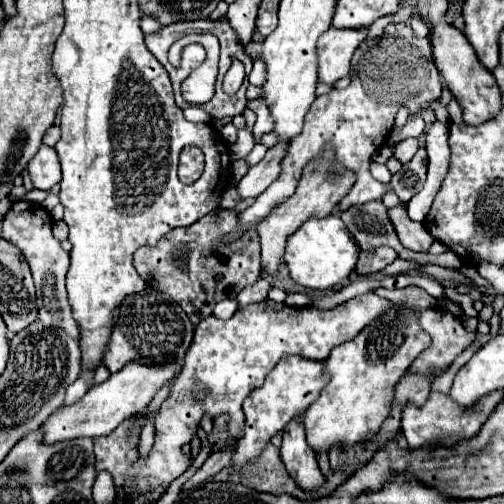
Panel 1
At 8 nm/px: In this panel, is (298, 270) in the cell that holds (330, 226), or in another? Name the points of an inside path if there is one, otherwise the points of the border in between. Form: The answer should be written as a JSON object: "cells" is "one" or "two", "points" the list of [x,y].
{"cells":"one","points":[[309,247]]}

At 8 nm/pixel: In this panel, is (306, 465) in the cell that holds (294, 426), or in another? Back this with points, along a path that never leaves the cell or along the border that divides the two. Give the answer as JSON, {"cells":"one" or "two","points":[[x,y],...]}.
{"cells":"one","points":[[298,446]]}

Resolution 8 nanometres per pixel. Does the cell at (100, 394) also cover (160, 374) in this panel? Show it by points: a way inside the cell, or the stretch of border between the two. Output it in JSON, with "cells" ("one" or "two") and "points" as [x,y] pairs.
{"cells":"one","points":[[130,388]]}

